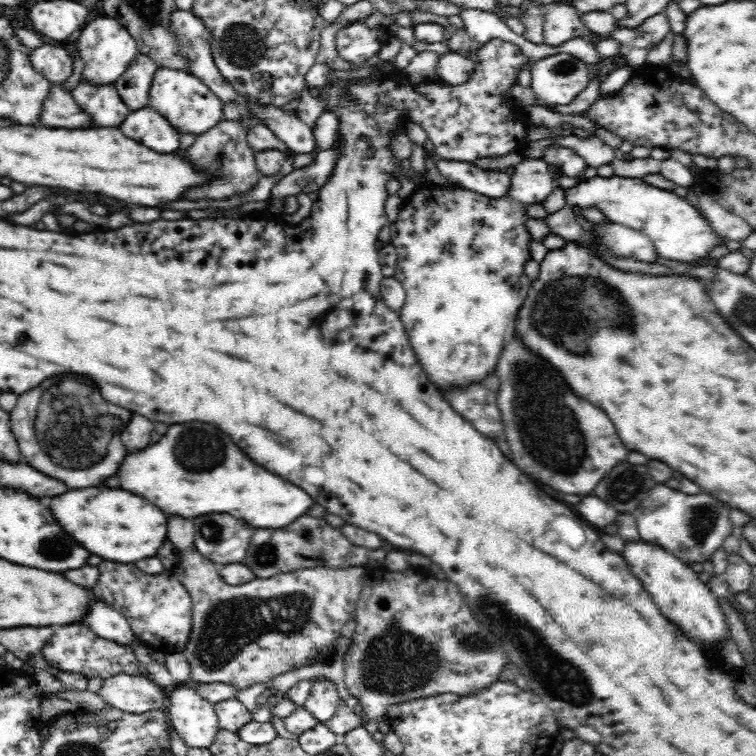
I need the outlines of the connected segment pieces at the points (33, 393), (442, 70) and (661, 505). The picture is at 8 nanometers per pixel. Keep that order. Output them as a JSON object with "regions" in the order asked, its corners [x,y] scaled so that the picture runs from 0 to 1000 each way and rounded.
{"regions":[[[[79,495],[63,500],[45,516],[32,519],[24,526],[21,542],[13,548],[13,558],[29,606],[50,624],[82,635],[90,646],[132,643],[135,635],[153,627],[153,622],[159,619],[156,614],[164,608],[167,601],[167,590],[159,579],[159,571],[164,569],[164,563],[169,563],[169,542],[159,542],[159,537],[148,537],[148,532],[138,532],[138,526],[132,526],[132,516],[127,516],[119,503],[101,495]]],[[[590,69],[579,79],[577,108],[606,114],[611,108],[619,108],[619,103],[624,101],[624,93],[627,93],[627,82],[619,74]]],[[[865,643],[836,683],[841,685],[849,717],[873,722],[905,743],[942,743],[947,728],[955,725],[955,717],[971,701],[966,672],[958,664],[937,653],[910,656],[884,643]]]]}

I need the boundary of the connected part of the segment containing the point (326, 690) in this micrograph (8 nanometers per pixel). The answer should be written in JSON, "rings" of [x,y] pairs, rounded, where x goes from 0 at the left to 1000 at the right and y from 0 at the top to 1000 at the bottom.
{"rings":[[[418,897],[410,902],[413,902],[413,910],[410,910],[402,937],[407,937],[410,944],[415,944],[415,950],[421,950],[421,955],[429,958],[444,944],[444,939],[452,931],[447,921],[447,910],[442,899],[434,899],[434,897]]]}

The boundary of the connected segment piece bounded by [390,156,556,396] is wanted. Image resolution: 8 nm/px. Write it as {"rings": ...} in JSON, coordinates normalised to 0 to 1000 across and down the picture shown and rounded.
{"rings":[[[693,206],[693,214],[688,214],[680,222],[677,243],[675,243],[675,257],[672,257],[672,262],[664,262],[664,265],[653,265],[653,262],[646,262],[640,257],[630,257],[630,254],[614,251],[614,249],[590,251],[590,249],[579,249],[579,246],[571,246],[571,243],[561,243],[561,246],[550,249],[550,254],[548,254],[548,259],[542,265],[534,267],[526,291],[521,296],[516,296],[519,299],[516,323],[524,325],[524,331],[526,331],[526,349],[524,349],[521,370],[534,376],[534,384],[537,384],[537,399],[529,407],[529,418],[532,418],[537,442],[540,442],[540,455],[545,458],[545,466],[550,468],[550,474],[553,474],[558,489],[563,492],[563,497],[569,500],[569,505],[587,524],[590,524],[590,516],[595,516],[595,513],[616,513],[616,511],[624,511],[624,508],[638,508],[643,500],[648,500],[648,495],[656,495],[656,481],[661,479],[661,471],[667,468],[669,458],[680,450],[680,429],[685,423],[685,410],[693,402],[693,394],[698,392],[698,381],[704,376],[704,370],[693,362],[693,349],[701,344],[698,320],[704,317],[704,312],[693,302],[693,291],[701,288],[696,283],[693,272],[712,272],[712,270],[717,270],[728,259],[728,254],[735,249],[730,243],[730,238],[728,238],[730,228],[728,228],[725,220],[728,217],[720,209]]]}

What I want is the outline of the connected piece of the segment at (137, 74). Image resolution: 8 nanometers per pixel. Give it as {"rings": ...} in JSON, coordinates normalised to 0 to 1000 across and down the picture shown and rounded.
{"rings":[[[185,71],[169,87],[167,98],[153,108],[156,127],[161,130],[161,135],[175,148],[198,140],[198,116],[201,116],[201,108],[204,108],[204,95],[209,90],[212,87],[204,79]]]}

